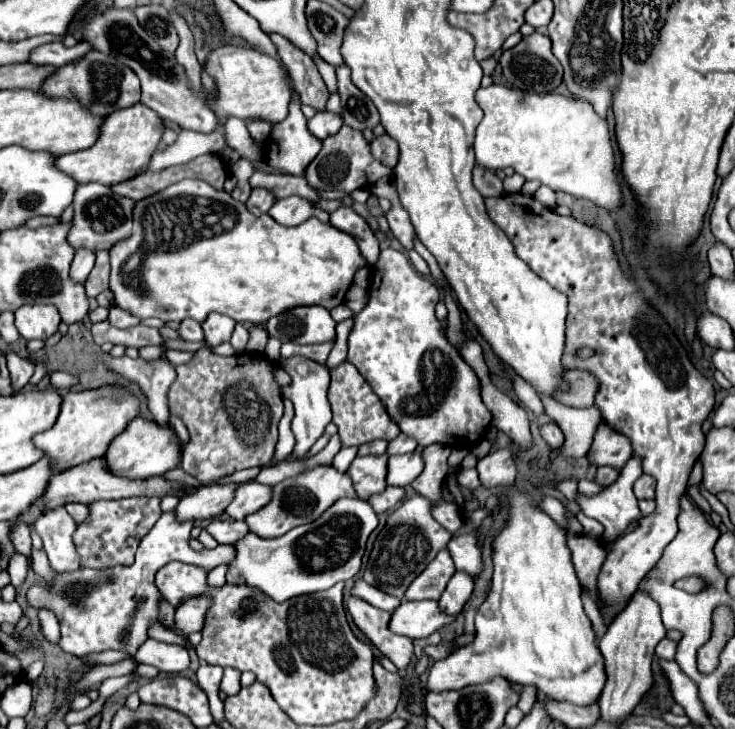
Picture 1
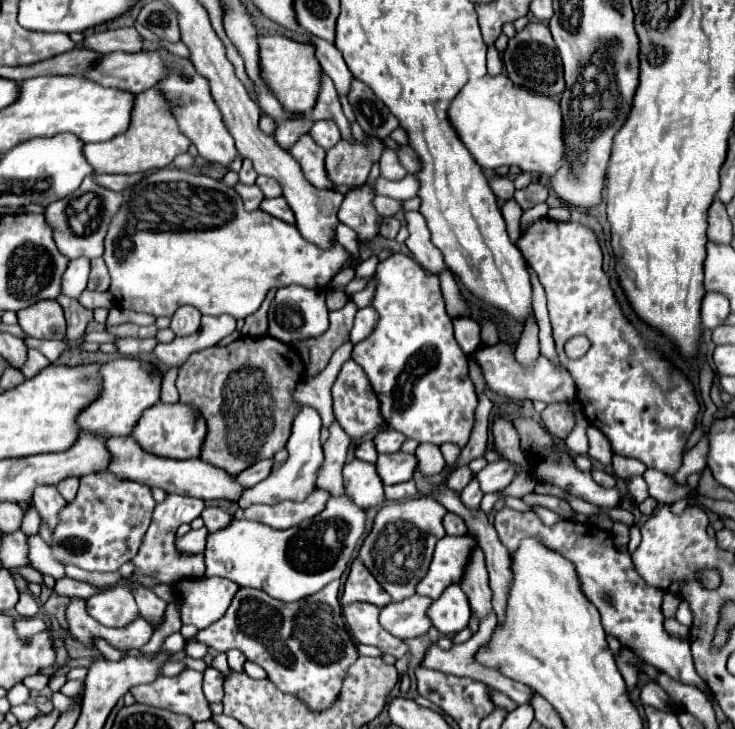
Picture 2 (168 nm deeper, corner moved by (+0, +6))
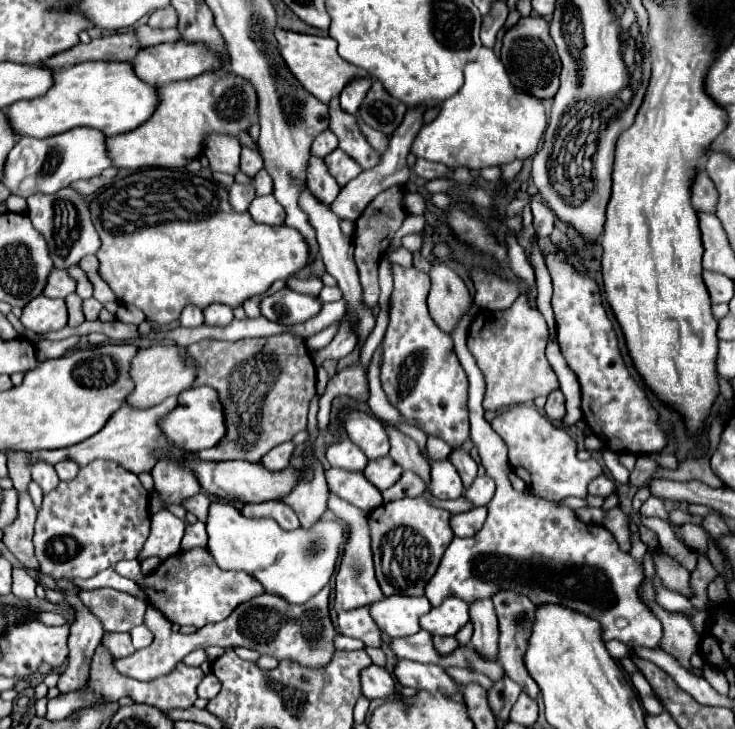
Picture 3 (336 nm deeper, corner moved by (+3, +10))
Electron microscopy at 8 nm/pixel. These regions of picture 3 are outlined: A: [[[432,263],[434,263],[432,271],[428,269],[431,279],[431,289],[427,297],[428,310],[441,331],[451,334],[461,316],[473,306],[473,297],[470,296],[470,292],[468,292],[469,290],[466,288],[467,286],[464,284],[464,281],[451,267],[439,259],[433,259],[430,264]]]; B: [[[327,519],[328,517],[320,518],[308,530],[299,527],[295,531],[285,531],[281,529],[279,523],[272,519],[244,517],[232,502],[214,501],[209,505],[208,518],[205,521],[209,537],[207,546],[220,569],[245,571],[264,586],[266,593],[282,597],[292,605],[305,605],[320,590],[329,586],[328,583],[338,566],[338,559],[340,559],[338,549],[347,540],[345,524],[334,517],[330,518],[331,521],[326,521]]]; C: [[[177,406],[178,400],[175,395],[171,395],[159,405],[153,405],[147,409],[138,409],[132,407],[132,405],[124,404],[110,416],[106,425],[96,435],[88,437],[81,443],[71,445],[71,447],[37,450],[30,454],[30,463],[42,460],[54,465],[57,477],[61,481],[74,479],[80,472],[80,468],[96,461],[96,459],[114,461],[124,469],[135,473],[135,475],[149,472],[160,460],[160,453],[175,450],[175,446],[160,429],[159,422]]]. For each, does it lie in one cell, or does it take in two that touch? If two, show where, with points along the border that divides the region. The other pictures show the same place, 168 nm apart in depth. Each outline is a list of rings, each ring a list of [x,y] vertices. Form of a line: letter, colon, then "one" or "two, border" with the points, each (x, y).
A: one
B: one
C: two, border (54, 465), (59, 460), (70, 459), (81, 467)

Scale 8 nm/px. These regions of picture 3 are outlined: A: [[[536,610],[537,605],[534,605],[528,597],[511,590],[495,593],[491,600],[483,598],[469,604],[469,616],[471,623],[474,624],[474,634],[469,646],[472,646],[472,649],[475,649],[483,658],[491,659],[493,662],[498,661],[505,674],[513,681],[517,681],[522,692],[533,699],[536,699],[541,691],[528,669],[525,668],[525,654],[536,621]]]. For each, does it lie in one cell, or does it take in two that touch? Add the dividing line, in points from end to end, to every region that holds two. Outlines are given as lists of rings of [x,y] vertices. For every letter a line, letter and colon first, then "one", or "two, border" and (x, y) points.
A: two, border (491, 600), (498, 624), (498, 660)

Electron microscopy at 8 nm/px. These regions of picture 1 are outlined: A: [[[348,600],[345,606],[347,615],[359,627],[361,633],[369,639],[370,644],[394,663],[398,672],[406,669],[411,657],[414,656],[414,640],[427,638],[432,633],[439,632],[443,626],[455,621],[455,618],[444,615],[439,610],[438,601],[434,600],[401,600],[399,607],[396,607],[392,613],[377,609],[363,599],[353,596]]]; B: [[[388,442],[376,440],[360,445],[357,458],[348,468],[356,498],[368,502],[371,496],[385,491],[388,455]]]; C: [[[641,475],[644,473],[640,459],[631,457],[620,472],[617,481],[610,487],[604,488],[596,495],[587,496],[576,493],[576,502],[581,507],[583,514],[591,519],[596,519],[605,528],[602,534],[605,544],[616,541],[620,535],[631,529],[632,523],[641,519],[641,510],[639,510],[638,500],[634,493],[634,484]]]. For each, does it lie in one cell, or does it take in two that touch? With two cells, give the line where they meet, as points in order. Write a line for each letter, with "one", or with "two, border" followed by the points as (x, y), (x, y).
A: two, border (390, 613), (388, 627), (396, 634), (413, 640)
B: two, border (385, 454), (371, 454), (357, 456)
C: one

